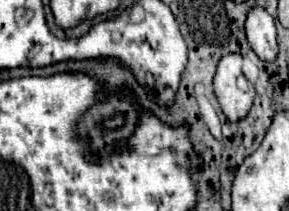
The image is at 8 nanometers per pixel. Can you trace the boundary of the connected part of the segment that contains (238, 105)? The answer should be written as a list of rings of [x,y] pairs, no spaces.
[[[237,54],[223,56],[213,80],[219,106],[231,122],[239,122],[241,118],[245,118],[255,98],[253,84],[239,82],[239,78],[243,76],[241,64],[243,64],[243,56],[237,56]]]

